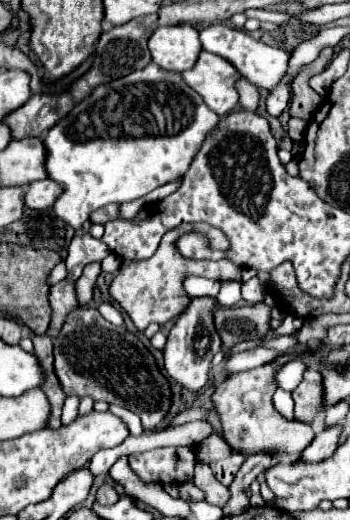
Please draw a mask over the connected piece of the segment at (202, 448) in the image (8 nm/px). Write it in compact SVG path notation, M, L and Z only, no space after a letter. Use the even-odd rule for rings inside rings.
M210 434L208 438L204 438L200 444L196 444L194 450L198 450L198 460L206 464L228 458L232 454L232 450L228 450L226 442L218 434Z

